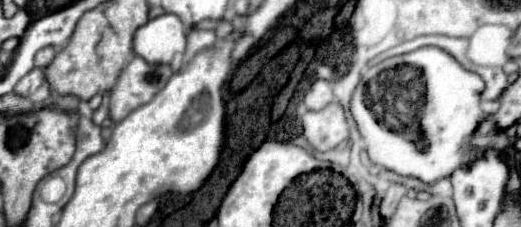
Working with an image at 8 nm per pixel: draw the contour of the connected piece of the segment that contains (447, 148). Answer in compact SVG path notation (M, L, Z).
M421 47L407 53L405 63L421 67L421 75L425 75L425 111L421 113L421 135L417 135L417 139L409 139L407 135L387 135L387 169L433 183L467 163L467 147L477 127L485 119L479 105L483 79L477 73L467 71L455 57L439 47Z

